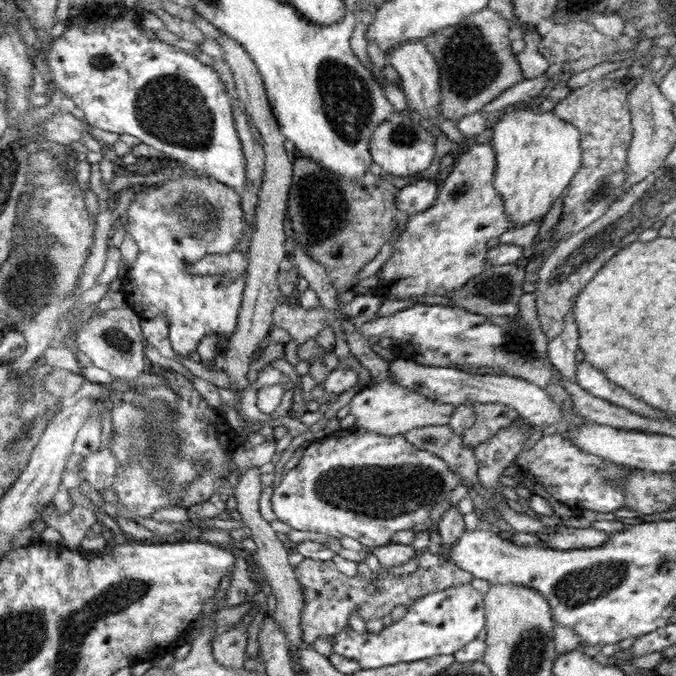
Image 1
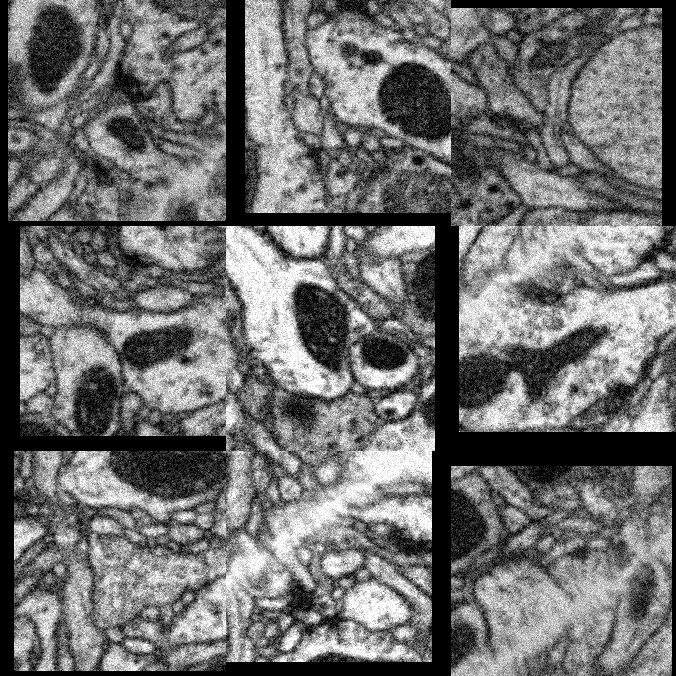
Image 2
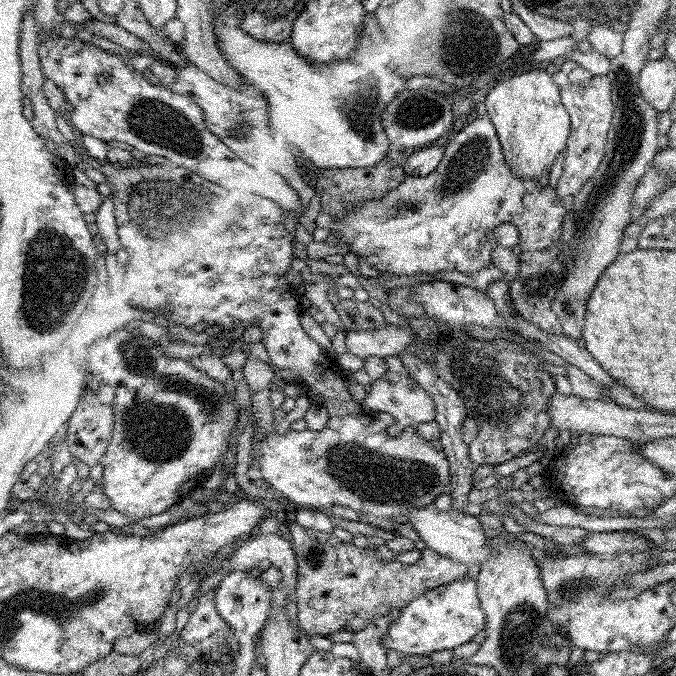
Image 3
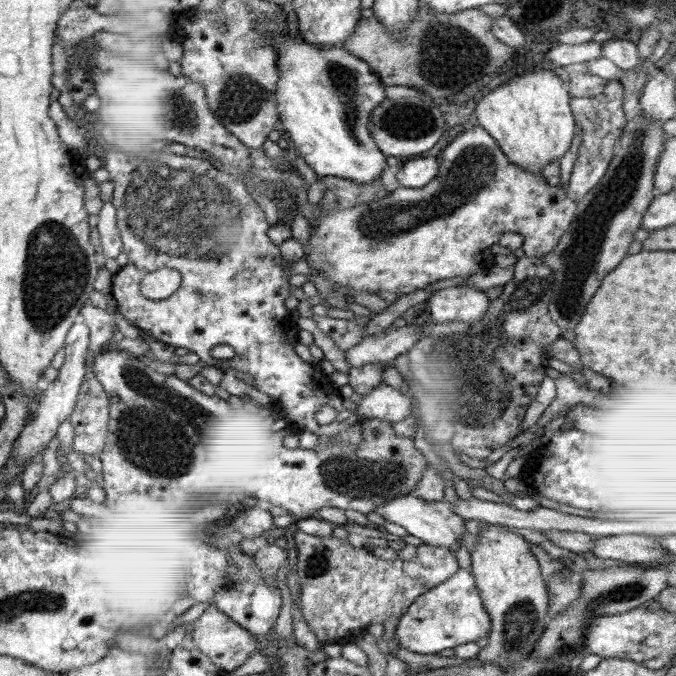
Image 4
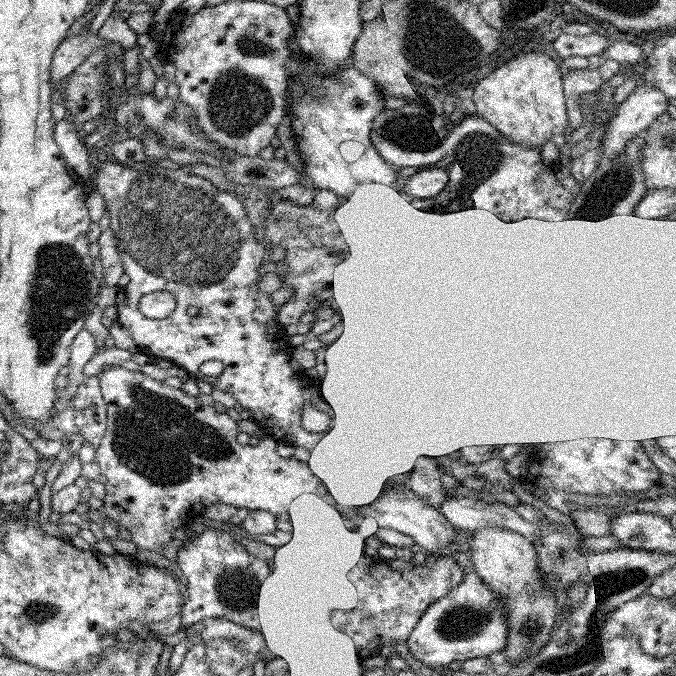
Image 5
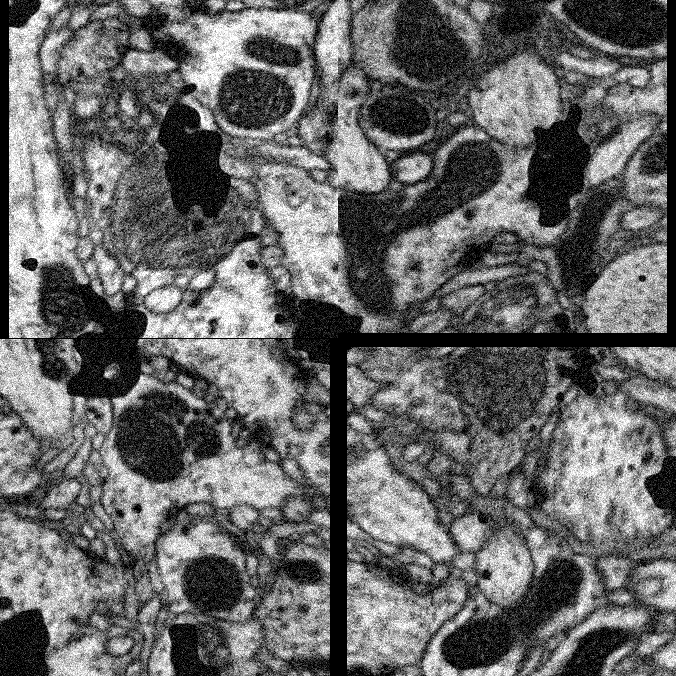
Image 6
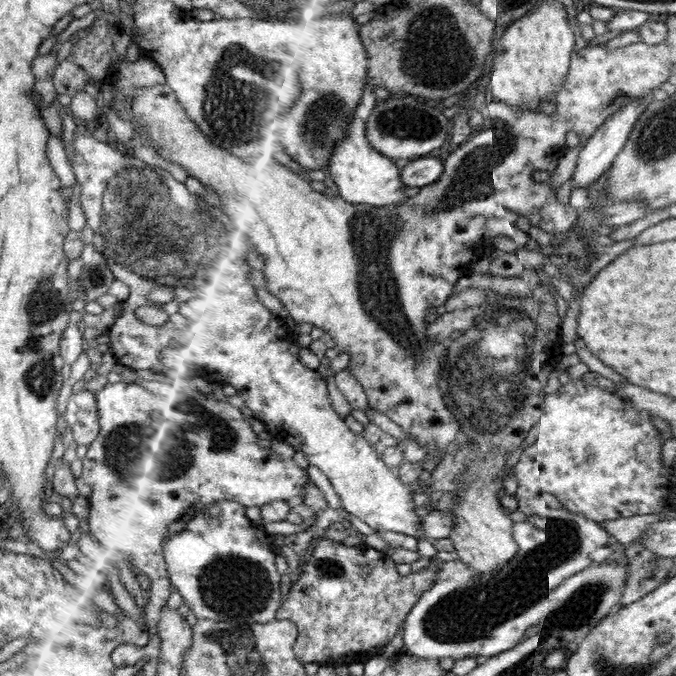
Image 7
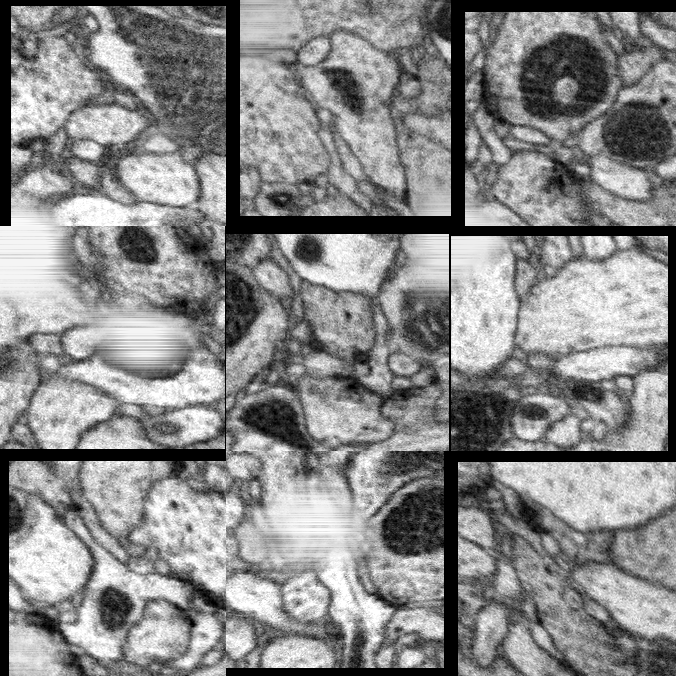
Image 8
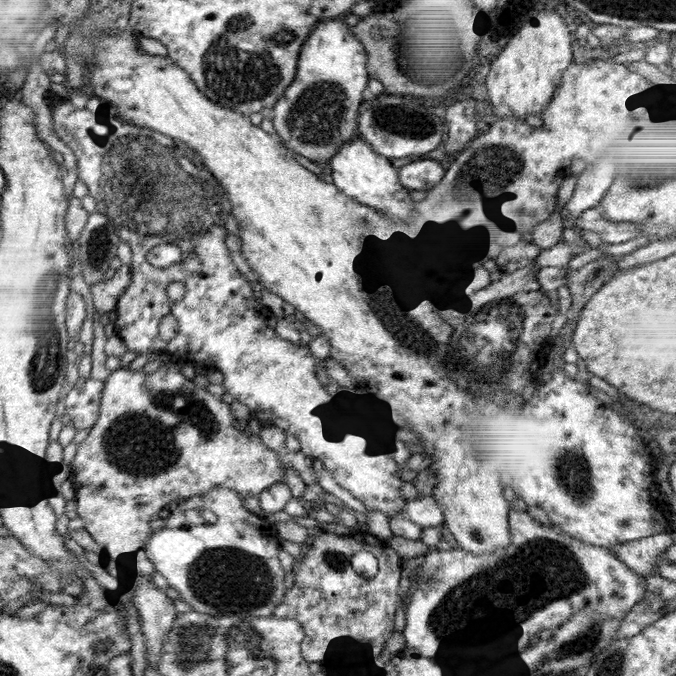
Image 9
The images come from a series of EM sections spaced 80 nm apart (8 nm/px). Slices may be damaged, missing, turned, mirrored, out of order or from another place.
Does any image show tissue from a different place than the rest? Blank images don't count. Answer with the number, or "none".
8

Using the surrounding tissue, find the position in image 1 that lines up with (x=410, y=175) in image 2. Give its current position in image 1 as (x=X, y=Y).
(x=173, y=184)

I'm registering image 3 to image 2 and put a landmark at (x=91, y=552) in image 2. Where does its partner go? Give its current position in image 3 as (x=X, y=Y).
(x=295, y=551)

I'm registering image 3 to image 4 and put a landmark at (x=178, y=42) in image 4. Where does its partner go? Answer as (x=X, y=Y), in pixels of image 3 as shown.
(x=160, y=67)

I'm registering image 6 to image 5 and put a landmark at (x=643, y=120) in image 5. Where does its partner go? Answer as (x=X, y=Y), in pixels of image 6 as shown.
(x=641, y=136)

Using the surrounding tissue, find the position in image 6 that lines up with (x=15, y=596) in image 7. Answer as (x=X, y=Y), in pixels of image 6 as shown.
(x=23, y=569)

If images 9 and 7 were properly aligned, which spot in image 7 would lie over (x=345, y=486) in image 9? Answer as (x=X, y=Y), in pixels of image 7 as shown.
(x=347, y=503)

